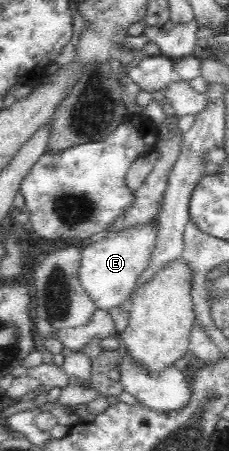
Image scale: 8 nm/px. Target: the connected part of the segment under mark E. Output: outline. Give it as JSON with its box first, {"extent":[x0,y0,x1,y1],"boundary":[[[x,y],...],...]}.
{"extent":[78,219,158,312],"boundary":[[[156,219],[147,224],[133,225],[119,235],[82,245],[78,278],[84,292],[98,311],[109,312],[129,299],[139,276],[148,268],[148,259],[154,249],[158,231]]]}

